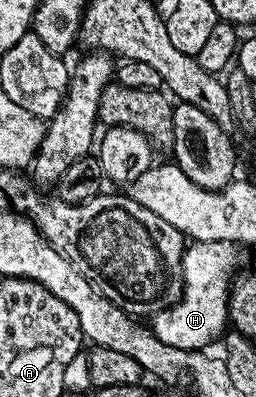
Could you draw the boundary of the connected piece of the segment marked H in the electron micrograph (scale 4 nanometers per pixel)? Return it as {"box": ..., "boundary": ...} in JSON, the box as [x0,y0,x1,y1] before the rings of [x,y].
{"box":[152,240,239,352],"boundary":[[[195,240],[182,253],[182,297],[172,307],[154,313],[152,331],[164,346],[176,346],[185,352],[197,352],[209,349],[214,339],[221,337],[228,326],[226,303],[230,297],[230,281],[239,271],[239,245],[232,242],[204,242]]]}

